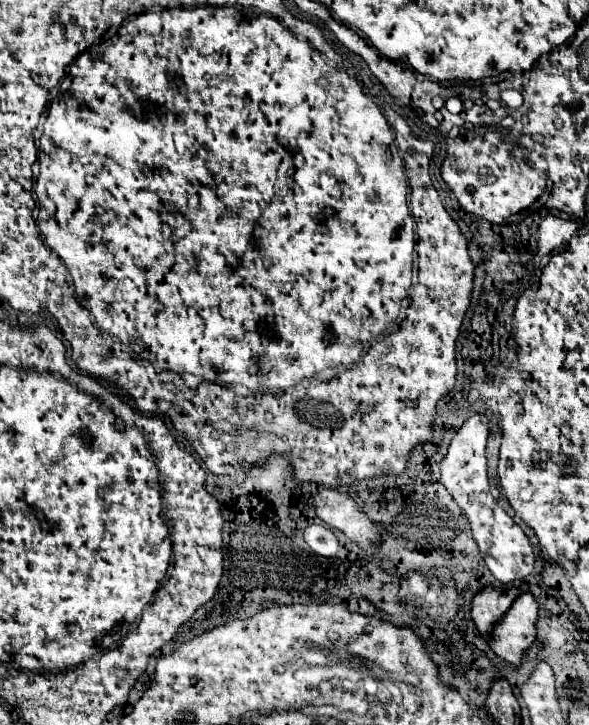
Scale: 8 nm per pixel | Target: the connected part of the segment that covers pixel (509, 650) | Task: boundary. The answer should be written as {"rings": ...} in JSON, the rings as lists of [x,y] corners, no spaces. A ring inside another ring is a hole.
{"rings":[[[522,593],[514,599],[506,615],[494,625],[488,645],[492,651],[512,665],[520,665],[522,653],[532,645],[536,637],[538,603],[532,593]]]}

